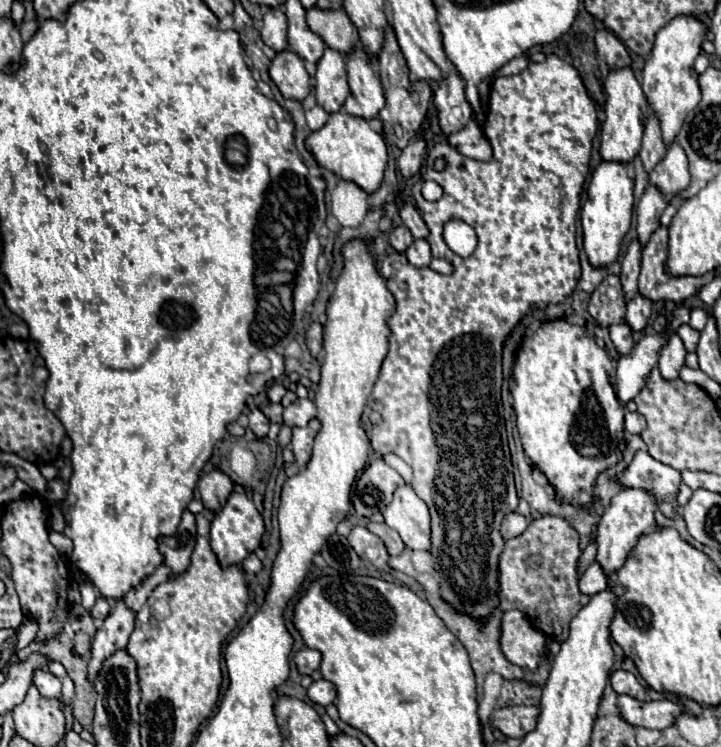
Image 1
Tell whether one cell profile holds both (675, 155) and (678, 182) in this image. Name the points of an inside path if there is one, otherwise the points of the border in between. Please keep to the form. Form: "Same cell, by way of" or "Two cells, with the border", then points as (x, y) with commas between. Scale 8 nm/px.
Same cell, by way of (681, 169)

